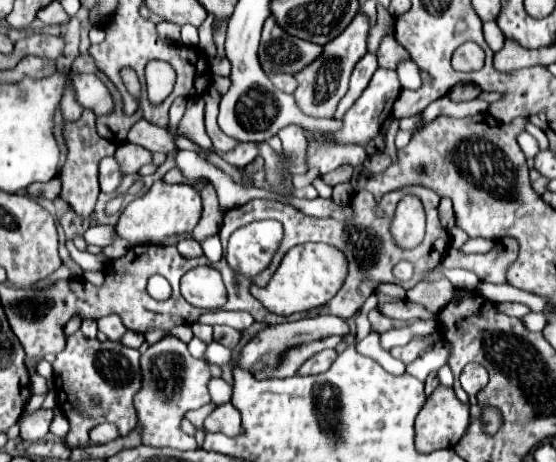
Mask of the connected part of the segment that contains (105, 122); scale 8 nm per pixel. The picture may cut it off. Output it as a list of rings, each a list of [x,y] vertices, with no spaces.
[[[111,91],[111,93],[113,93],[113,101],[115,101],[115,111],[113,111],[115,115],[107,115],[105,119],[97,119],[97,133],[101,137],[105,137],[105,139],[109,139],[109,141],[113,141],[117,145],[121,145],[121,143],[127,141],[125,135],[129,133],[131,125],[137,119],[141,119],[141,115],[139,117],[137,115],[131,115],[131,117],[125,115],[119,91]]]

